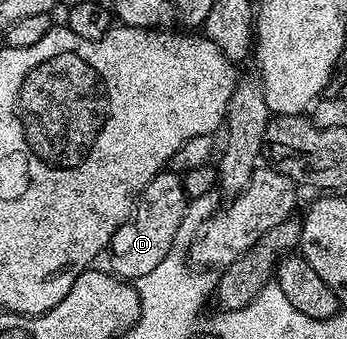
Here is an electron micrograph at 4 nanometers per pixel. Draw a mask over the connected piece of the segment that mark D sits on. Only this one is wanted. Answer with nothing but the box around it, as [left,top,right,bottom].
[110,171,186,279]

